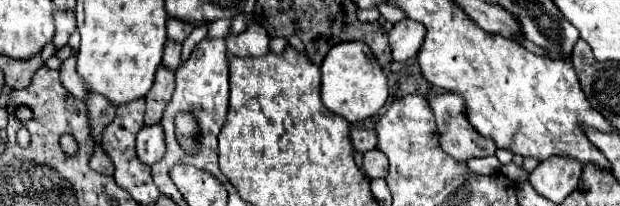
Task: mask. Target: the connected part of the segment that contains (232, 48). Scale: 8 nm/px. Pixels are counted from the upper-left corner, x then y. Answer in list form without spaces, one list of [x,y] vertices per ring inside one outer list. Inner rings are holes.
[[[250,24],[242,34],[226,36],[226,46],[232,56],[240,56],[240,58],[256,56],[258,58],[270,52],[270,36],[262,26]]]

